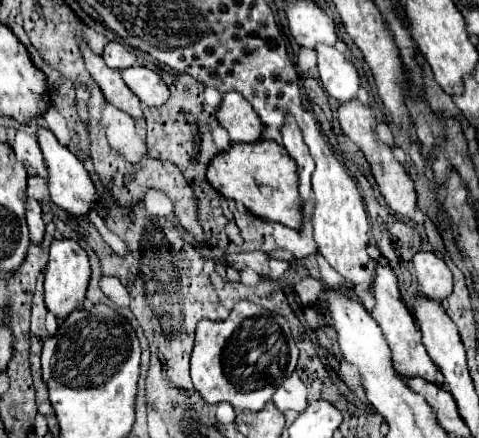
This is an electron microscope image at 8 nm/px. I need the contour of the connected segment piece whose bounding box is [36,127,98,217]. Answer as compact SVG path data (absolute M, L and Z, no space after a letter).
M40 127L36 131L36 139L38 139L40 151L44 155L46 169L48 169L48 191L50 191L52 203L56 203L58 207L66 209L68 213L72 213L76 217L86 217L88 209L98 205L98 193L96 193L96 189L88 177L88 171L82 167L78 157L68 147L58 143L58 139L52 135L50 129Z

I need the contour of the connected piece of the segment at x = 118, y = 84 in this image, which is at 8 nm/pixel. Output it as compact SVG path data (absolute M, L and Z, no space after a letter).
M78 39L78 43L82 45L82 53L84 53L84 61L86 61L86 69L92 75L92 79L98 83L98 87L102 89L106 101L110 105L114 105L116 109L128 113L134 119L142 117L142 107L140 107L140 99L126 87L126 83L122 81L122 75L118 69L110 69L106 67L104 59L90 53L86 49L86 45L82 43L82 39Z

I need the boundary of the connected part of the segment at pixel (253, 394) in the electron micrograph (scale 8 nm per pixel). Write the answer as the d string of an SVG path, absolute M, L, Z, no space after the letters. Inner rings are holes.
M240 301L224 321L204 319L196 327L190 373L196 391L206 403L230 403L234 409L260 411L286 377L296 369L298 349L288 321L262 305ZM272 365L278 365L274 371Z

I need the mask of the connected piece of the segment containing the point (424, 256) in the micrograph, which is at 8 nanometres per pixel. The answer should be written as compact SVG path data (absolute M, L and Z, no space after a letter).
M420 251L412 259L416 271L416 285L418 291L432 299L442 301L452 293L452 271L448 265L430 251Z

